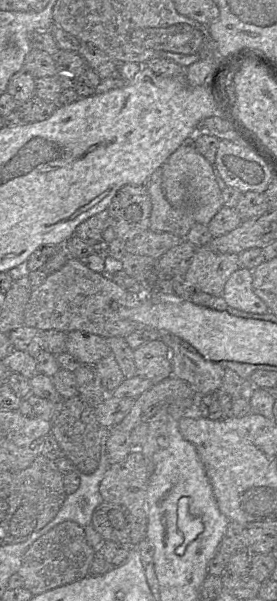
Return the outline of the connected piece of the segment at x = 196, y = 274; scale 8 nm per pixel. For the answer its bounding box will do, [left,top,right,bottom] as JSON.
[183,247,239,296]

